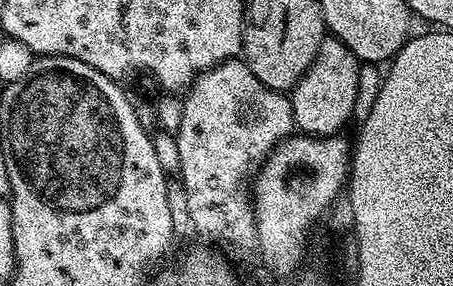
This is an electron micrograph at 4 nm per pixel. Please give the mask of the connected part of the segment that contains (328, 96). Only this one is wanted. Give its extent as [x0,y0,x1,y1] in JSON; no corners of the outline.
[291,38,361,136]

